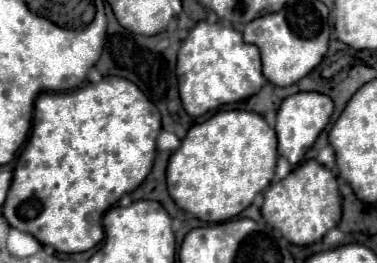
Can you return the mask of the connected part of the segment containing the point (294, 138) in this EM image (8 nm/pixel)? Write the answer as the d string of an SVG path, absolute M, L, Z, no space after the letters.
M316 91L296 93L296 95L290 95L288 99L284 99L278 109L278 117L276 117L278 153L282 157L286 157L292 165L298 165L304 159L306 151L314 145L320 131L328 125L332 111L334 111L334 101L328 95L322 95Z

